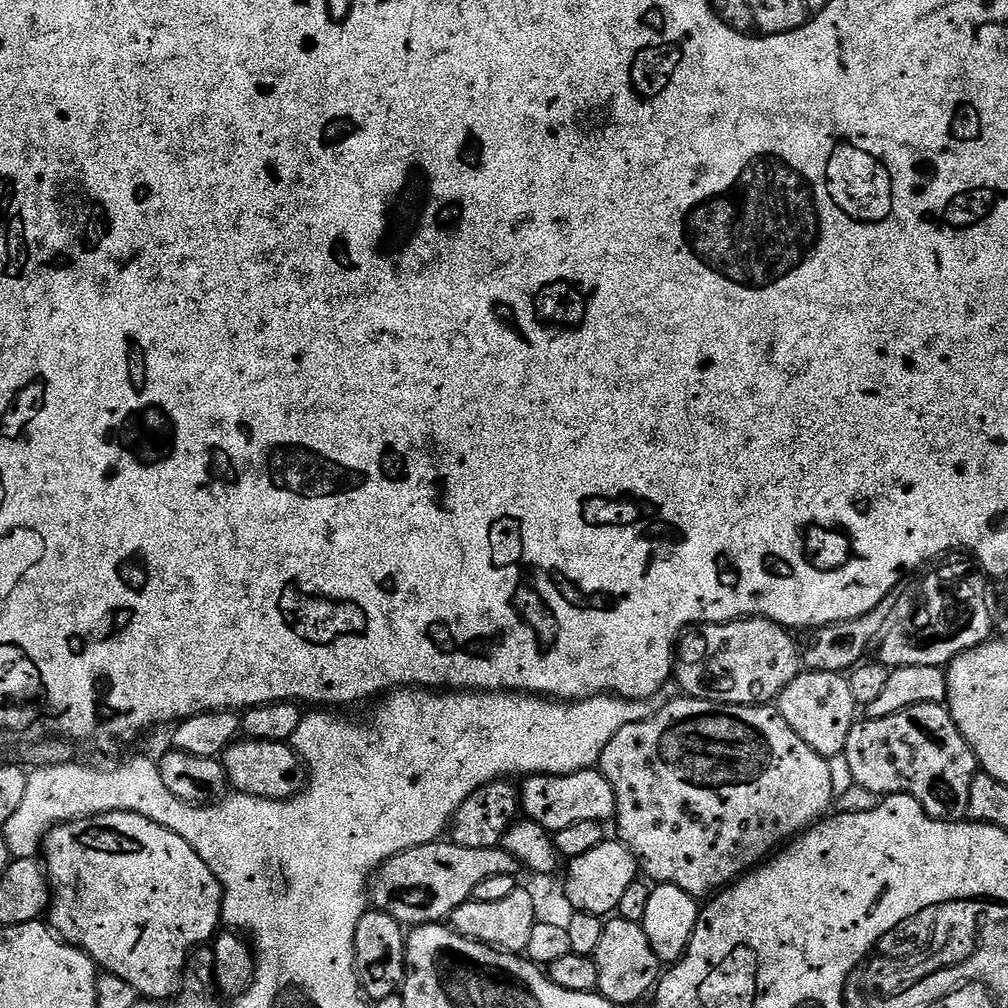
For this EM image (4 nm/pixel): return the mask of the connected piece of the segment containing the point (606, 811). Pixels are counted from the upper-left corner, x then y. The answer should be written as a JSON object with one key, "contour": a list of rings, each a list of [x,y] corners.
{"contour":[[[599,770],[569,776],[529,776],[519,785],[518,795],[523,815],[553,834],[574,826],[574,822],[608,822],[616,814],[614,786]]]}

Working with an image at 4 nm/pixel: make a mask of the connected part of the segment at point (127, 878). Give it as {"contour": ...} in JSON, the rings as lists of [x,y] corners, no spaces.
{"contour":[[[103,812],[90,818],[56,825],[46,833],[42,841],[42,863],[50,885],[50,917],[52,916],[50,927],[52,931],[64,943],[72,944],[83,950],[96,964],[97,969],[110,974],[118,974],[118,978],[130,982],[130,986],[134,986],[134,990],[138,990],[138,994],[142,998],[148,999],[149,996],[152,1000],[170,999],[169,1001],[171,1001],[177,995],[180,987],[180,978],[184,975],[188,955],[194,949],[207,945],[221,927],[220,911],[224,905],[224,891],[220,888],[218,878],[214,878],[210,866],[206,866],[206,862],[202,862],[202,858],[198,858],[198,854],[194,854],[194,850],[190,846],[190,842],[186,842],[186,838],[166,830],[166,826],[158,826],[158,822],[150,822],[150,818],[142,818],[142,814],[137,812]]]}

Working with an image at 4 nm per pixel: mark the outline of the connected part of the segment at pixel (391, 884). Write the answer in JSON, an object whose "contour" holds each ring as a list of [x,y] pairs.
{"contour":[[[451,842],[414,846],[410,850],[398,853],[397,856],[390,857],[381,868],[376,869],[370,881],[370,904],[375,911],[390,914],[390,918],[405,926],[444,922],[451,917],[454,910],[458,910],[458,906],[472,899],[478,882],[494,878],[497,874],[516,876],[521,868],[518,861],[502,846],[482,850],[470,850],[470,846],[458,846]]]}

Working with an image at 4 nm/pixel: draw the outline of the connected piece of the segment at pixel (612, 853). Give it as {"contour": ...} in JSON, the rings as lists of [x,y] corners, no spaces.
{"contour":[[[612,838],[594,846],[594,850],[586,850],[586,854],[568,860],[566,868],[567,866],[568,873],[562,876],[562,883],[566,890],[566,898],[570,898],[570,906],[574,906],[578,912],[594,914],[601,918],[619,909],[626,890],[638,880],[636,856],[625,844]]]}

